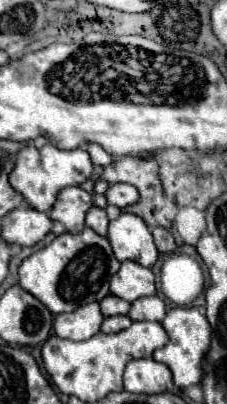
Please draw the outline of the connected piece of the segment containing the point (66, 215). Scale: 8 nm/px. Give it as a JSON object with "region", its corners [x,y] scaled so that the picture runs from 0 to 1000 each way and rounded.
{"region":[[[308,460],[256,480],[220,540],[273,550],[308,579],[344,579],[370,569],[370,535],[405,510],[414,500],[396,475],[361,470],[352,460]]]}

